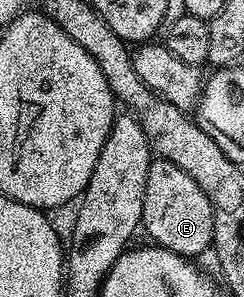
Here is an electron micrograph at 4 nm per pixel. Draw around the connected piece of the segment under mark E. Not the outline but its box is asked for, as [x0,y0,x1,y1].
[142,158,214,257]

